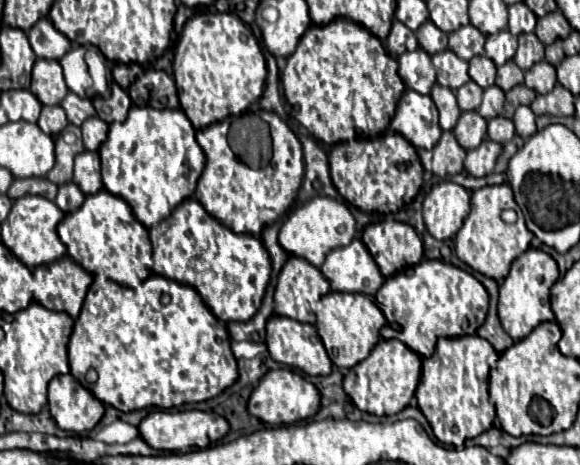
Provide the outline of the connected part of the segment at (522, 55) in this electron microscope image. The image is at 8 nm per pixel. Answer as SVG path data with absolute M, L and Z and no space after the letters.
M521 34L519 48L517 48L513 60L517 62L517 66L521 66L521 70L529 70L535 62L541 62L543 60L543 44L539 42L539 38L535 34Z

